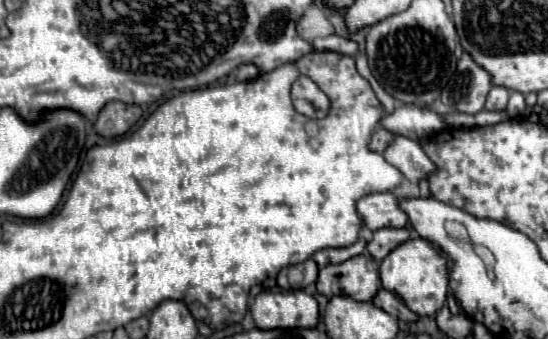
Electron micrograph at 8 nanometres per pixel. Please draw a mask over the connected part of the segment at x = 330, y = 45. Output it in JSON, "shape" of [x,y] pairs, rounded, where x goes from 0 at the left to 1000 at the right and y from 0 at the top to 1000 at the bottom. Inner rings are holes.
{"shape":[[[600,103],[589,115],[575,115],[571,139],[582,150],[615,150],[615,156],[630,156],[630,162],[651,162],[651,156],[637,156],[637,150],[651,150],[651,127],[619,103]]]}

